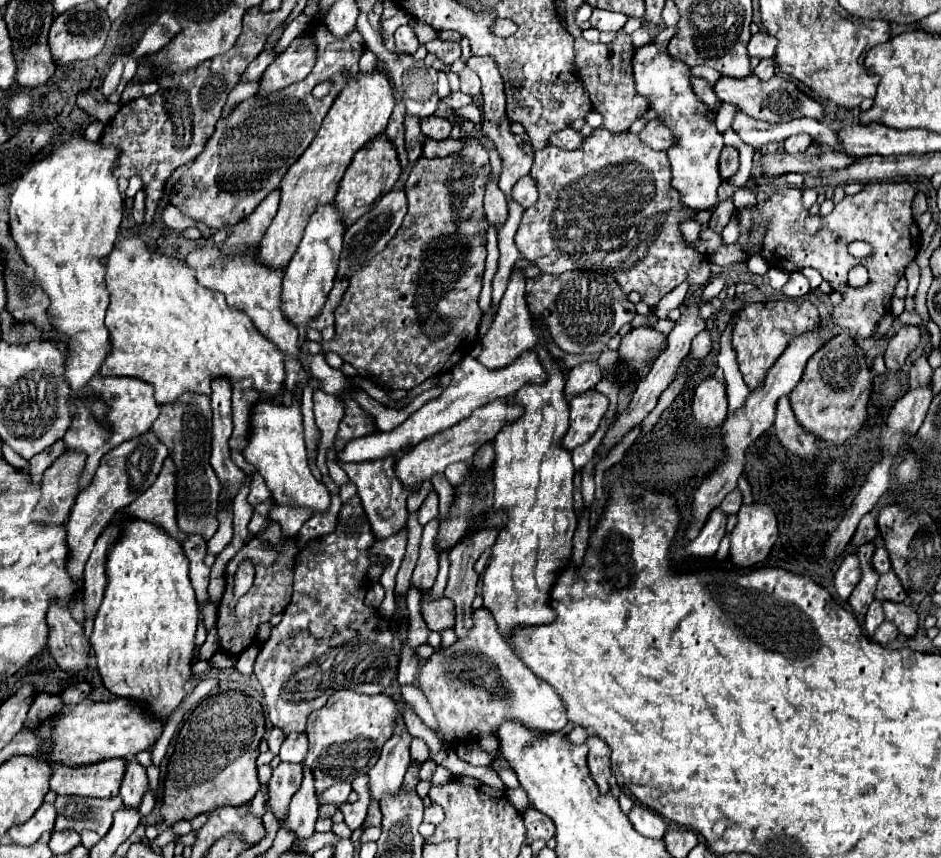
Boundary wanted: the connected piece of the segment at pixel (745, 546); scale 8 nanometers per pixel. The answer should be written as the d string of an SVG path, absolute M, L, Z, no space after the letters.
M743 505L737 515L737 527L731 533L729 561L735 567L753 567L767 559L773 543L777 539L777 519L767 505Z

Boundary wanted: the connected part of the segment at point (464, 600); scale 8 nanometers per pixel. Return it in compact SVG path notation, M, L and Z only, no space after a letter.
M481 529L473 537L469 537L469 541L465 541L465 545L457 545L457 549L453 549L453 553L449 553L451 573L449 573L449 581L445 587L445 597L449 597L453 601L455 611L457 611L457 623L455 623L457 639L467 637L469 629L473 627L471 603L477 595L479 581L479 575L475 573L473 565L485 549L493 547L495 539L497 539L495 529Z

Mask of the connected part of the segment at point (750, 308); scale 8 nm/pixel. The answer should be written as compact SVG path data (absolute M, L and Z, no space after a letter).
M783 299L769 303L749 303L739 313L733 331L733 349L737 351L737 363L743 373L743 381L753 391L763 385L767 369L781 357L789 341L801 333L819 329L819 311L807 299Z

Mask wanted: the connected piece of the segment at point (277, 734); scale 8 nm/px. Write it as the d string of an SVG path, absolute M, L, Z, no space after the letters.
M273 727L271 729L271 733L269 733L269 751L273 753L273 755L277 755L279 753L279 747L281 747L281 743L285 741L285 735L281 733L281 729L277 729L277 727Z

